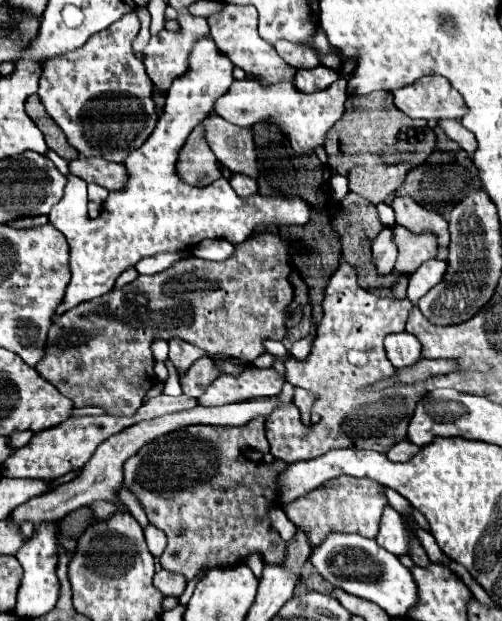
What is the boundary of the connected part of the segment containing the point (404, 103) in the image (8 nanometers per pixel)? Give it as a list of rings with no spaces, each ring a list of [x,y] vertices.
[[[424,76],[414,84],[392,92],[394,104],[410,118],[462,118],[466,104],[462,94],[444,76]]]

